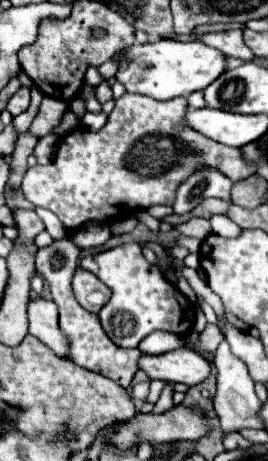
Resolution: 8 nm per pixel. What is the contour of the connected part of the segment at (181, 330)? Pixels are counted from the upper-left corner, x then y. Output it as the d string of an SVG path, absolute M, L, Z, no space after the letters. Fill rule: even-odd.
M120 244L104 252L84 256L80 266L96 274L112 290L110 302L102 306L98 316L104 332L116 346L136 348L142 338L154 330L168 330L178 336L186 336L194 328L194 306L174 284L164 278L158 266L150 264L142 256L140 244Z

